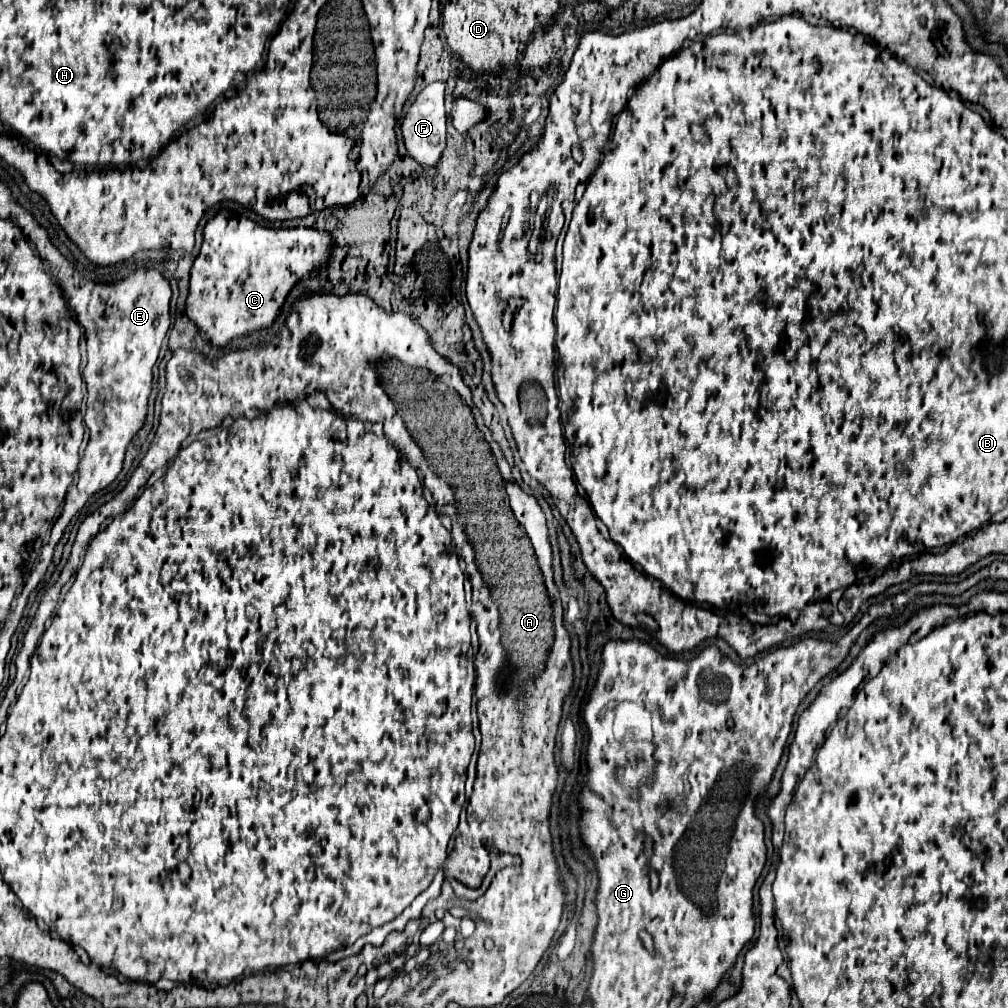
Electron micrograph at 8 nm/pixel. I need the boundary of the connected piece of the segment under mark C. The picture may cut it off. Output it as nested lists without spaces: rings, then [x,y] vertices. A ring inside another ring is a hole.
[[[220,208],[218,214],[214,218],[210,218],[204,226],[204,240],[202,240],[202,246],[200,246],[200,252],[198,256],[194,258],[192,262],[192,268],[190,268],[190,294],[188,294],[188,300],[186,300],[186,314],[190,316],[190,320],[198,326],[198,330],[218,348],[224,348],[228,346],[234,338],[240,338],[240,336],[246,336],[246,334],[252,334],[252,332],[260,332],[260,330],[268,330],[272,324],[274,324],[274,318],[278,316],[278,310],[282,308],[288,292],[292,290],[292,286],[300,280],[300,276],[308,276],[314,268],[320,268],[326,264],[326,258],[328,254],[332,252],[332,238],[328,232],[320,232],[320,230],[314,230],[314,228],[306,228],[306,226],[296,226],[296,228],[286,228],[284,224],[276,226],[276,228],[268,228],[268,226],[262,226],[246,216],[236,216],[232,210],[228,208]]]

